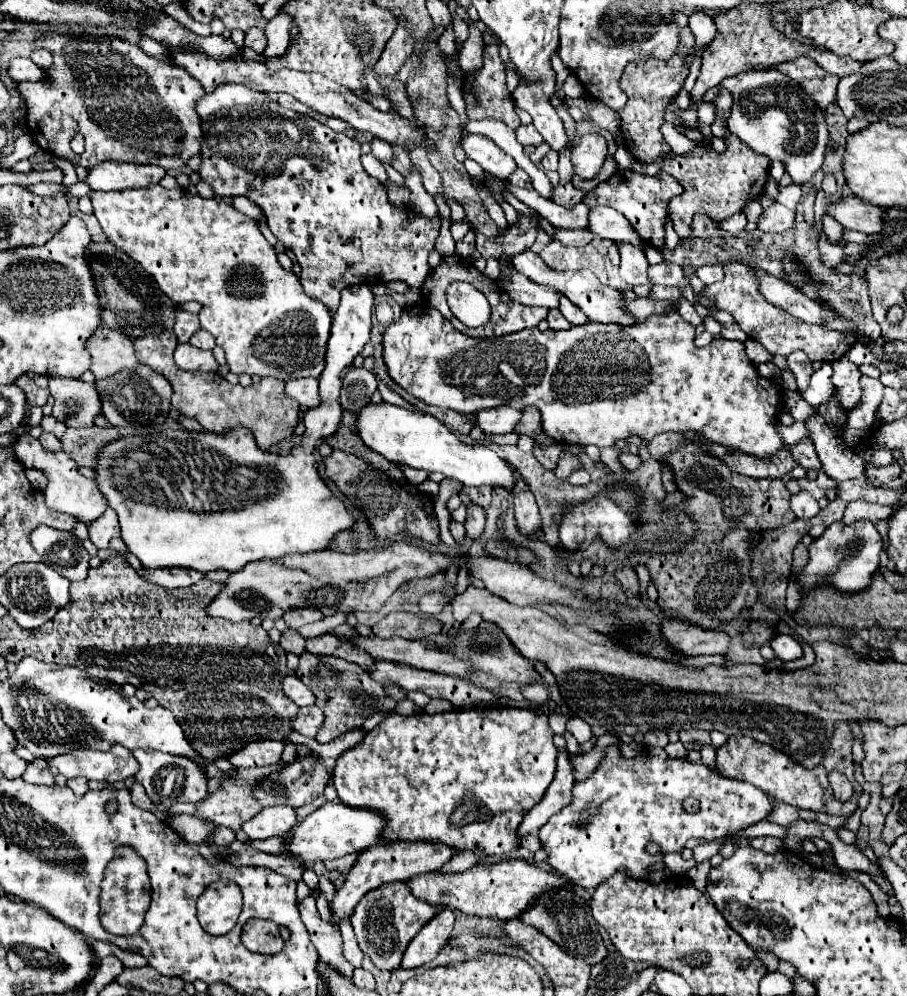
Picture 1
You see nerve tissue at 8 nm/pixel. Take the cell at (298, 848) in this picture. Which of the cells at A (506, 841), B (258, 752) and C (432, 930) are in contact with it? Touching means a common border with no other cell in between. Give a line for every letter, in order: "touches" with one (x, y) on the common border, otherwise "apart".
A: touches (371, 810)
B: apart
C: apart

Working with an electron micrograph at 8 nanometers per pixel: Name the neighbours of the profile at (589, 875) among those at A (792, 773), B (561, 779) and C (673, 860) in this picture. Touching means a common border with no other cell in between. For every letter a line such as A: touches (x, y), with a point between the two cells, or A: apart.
A: touches (745, 781)
B: touches (561, 809)
C: touches (670, 852)

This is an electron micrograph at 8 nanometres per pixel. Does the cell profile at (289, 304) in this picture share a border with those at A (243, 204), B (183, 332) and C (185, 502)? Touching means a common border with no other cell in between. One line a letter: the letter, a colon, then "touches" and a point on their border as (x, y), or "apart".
A: touches (243, 214)
B: touches (199, 321)
C: touches (326, 346)

